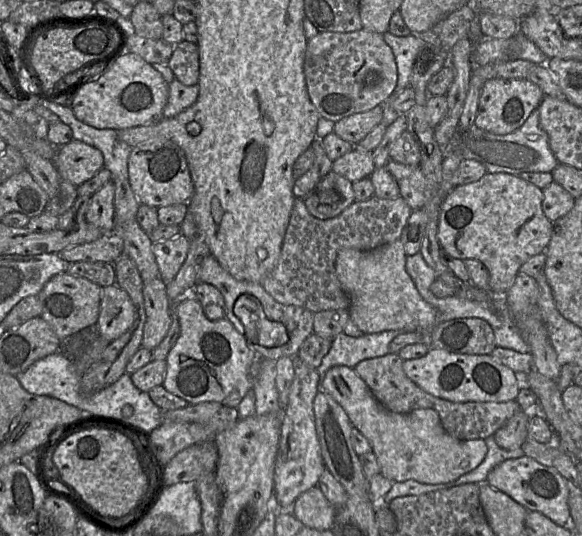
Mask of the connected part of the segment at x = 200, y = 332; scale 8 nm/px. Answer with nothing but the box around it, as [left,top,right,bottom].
[161,287,256,408]

